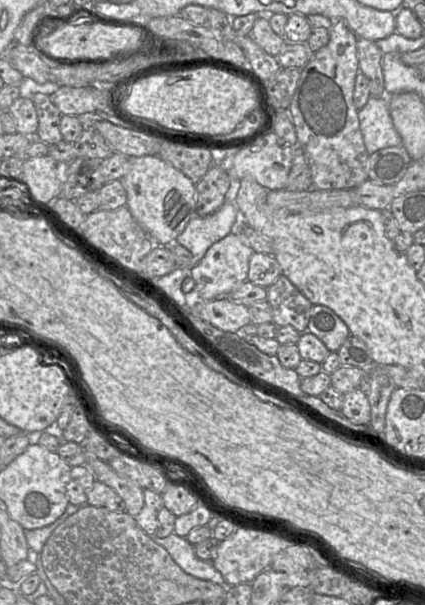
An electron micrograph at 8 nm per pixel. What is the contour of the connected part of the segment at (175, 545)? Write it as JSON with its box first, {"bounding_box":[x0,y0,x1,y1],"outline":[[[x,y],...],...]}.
{"bounding_box":[150,532,226,585],"outline":[[[174,532],[164,538],[156,535],[150,537],[154,542],[164,547],[187,574],[219,585],[226,585],[224,577],[213,566],[212,562],[200,559],[195,553],[194,545],[188,542],[185,537],[178,536]]]}

